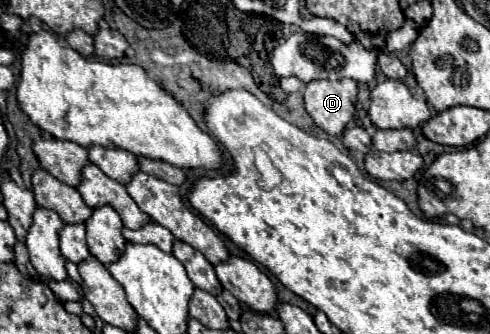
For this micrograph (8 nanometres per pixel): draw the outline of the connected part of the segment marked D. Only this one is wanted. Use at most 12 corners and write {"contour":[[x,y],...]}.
{"contour":[[310,81],[304,105],[328,135],[354,117],[356,81]]}

